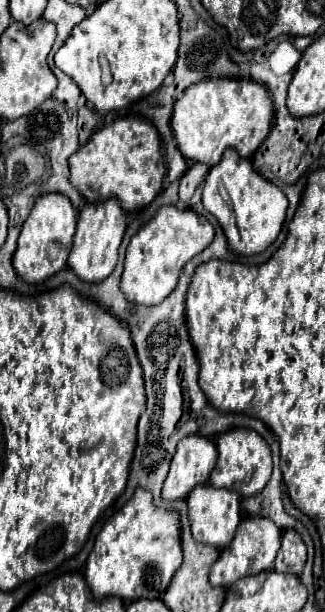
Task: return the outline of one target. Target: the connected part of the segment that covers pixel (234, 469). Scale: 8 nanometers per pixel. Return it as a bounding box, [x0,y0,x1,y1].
[211,428,271,496]

